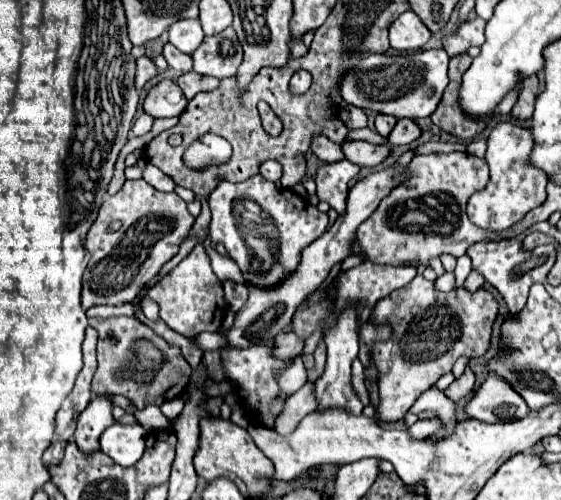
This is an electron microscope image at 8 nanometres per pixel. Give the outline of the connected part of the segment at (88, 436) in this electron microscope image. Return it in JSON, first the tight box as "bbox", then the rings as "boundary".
{"bbox":[74,396,114,454],"boundary":[[[96,396],[86,410],[80,412],[78,416],[78,428],[74,432],[74,442],[84,454],[90,454],[92,450],[98,450],[100,444],[100,434],[114,424],[112,418],[112,408],[114,404],[106,396]]]}

